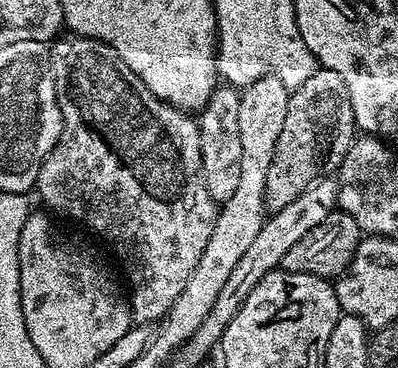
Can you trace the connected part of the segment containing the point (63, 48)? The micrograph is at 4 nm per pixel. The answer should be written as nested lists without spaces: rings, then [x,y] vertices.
[[[67,36],[53,40],[50,45],[54,87],[56,88],[58,107],[62,111],[64,126],[58,143],[52,148],[50,155],[38,171],[35,192],[40,193],[40,201],[45,205],[41,206],[49,214],[55,215],[57,218],[59,218],[58,216],[69,217],[70,220],[85,225],[90,232],[97,233],[116,252],[118,260],[124,261],[124,273],[128,276],[129,286],[127,285],[127,288],[130,290],[133,322],[138,325],[148,325],[156,320],[159,322],[168,316],[170,307],[178,299],[178,295],[182,295],[186,283],[190,283],[190,275],[194,275],[194,267],[198,267],[198,259],[202,259],[202,255],[206,251],[206,243],[210,243],[210,234],[214,232],[218,203],[212,198],[210,191],[206,191],[206,183],[202,175],[200,126],[195,116],[189,115],[185,110],[175,109],[173,105],[168,105],[157,99],[150,91],[150,87],[146,87],[146,83],[142,83],[142,79],[138,79],[138,75],[134,75],[134,71],[130,71],[130,67],[126,67],[126,63],[122,63],[120,56],[105,41],[97,41],[94,37]]]

